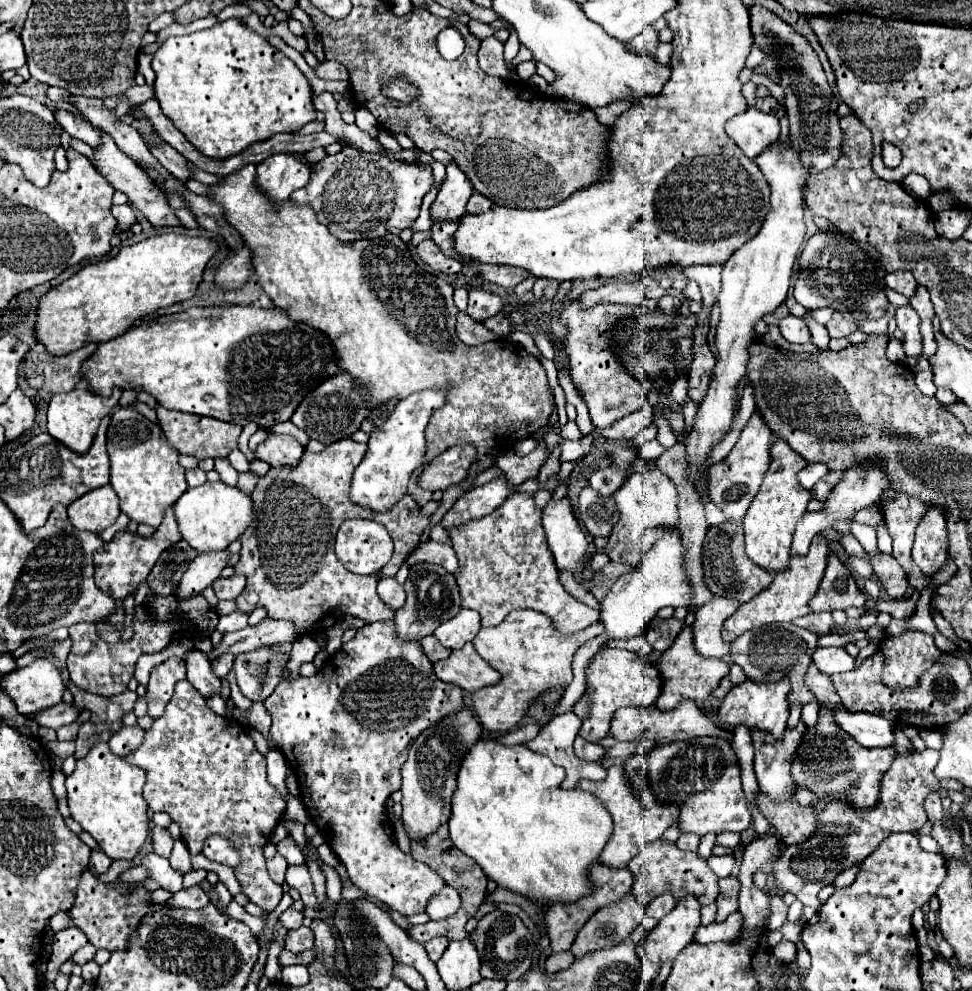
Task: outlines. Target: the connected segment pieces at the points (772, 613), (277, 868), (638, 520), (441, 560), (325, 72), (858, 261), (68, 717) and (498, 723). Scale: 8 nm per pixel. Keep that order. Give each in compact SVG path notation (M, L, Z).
M816 536L816 540L812 540L812 548L808 550L808 554L804 556L792 556L790 568L778 576L774 576L774 582L760 594L756 594L750 602L742 604L726 622L724 622L724 630L722 630L722 638L726 644L732 644L732 640L736 640L742 632L748 632L752 628L762 628L768 624L780 624L780 622L792 622L800 616L810 614L808 602L810 598L816 594L816 588L824 576L824 568L826 568L826 560L828 560L828 544L822 536Z
M276 854L272 860L268 860L268 872L272 876L272 880L276 880L276 884L284 884L284 872L288 868L288 862L284 856Z
M650 460L650 472L634 472L626 478L624 486L614 494L614 500L620 510L620 520L612 530L612 536L606 546L606 554L612 562L624 562L624 564L640 564L640 536L648 528L668 528L668 524L678 524L678 512L676 512L676 488L664 476L654 462Z
M426 542L426 544L420 544L406 560L406 564L412 568L416 566L418 562L428 562L428 564L438 564L442 568L446 568L448 572L456 574L458 572L458 560L456 560L456 554L452 550L452 546L448 544L440 544L440 542Z
M330 60L320 62L314 68L314 72L322 80L348 80L348 70L340 62L330 62Z
M816 232L808 238L798 258L800 274L794 282L794 298L806 308L832 308L838 312L864 312L868 320L878 320L888 310L884 292L886 272L878 268L868 250L842 232Z
M60 702L60 704L56 704L56 706L48 708L48 710L38 712L32 720L36 720L40 726L58 730L58 728L64 726L64 724L72 724L72 722L76 722L78 716L80 716L80 710L78 710L74 704Z
M512 610L502 624L480 628L472 646L476 652L502 674L498 684L480 688L472 694L472 710L482 722L484 728L500 734L508 734L518 728L534 704L534 700L552 690L552 688L566 688L572 682L572 656L574 652L594 636L602 634L604 626L600 622L576 632L576 634L560 634L558 628L552 626L548 616L536 610Z

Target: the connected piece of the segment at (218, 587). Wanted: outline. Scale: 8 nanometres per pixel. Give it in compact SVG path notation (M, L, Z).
M230 576L230 578L224 578L224 580L218 578L212 584L212 590L218 596L218 600L232 600L234 596L238 596L242 592L244 584L246 584L244 576Z

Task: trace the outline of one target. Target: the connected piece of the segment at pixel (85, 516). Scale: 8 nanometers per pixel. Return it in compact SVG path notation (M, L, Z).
M112 486L96 488L68 506L68 518L78 530L102 532L112 526L120 514L118 496Z

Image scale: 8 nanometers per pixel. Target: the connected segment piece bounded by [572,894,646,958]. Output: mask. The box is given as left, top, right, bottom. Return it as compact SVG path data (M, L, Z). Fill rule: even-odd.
M628 894L624 900L610 904L600 910L584 924L584 928L578 932L572 952L576 958L600 950L600 948L612 948L620 944L624 938L628 938L636 926L644 920L646 910L644 906L636 900L634 894Z

